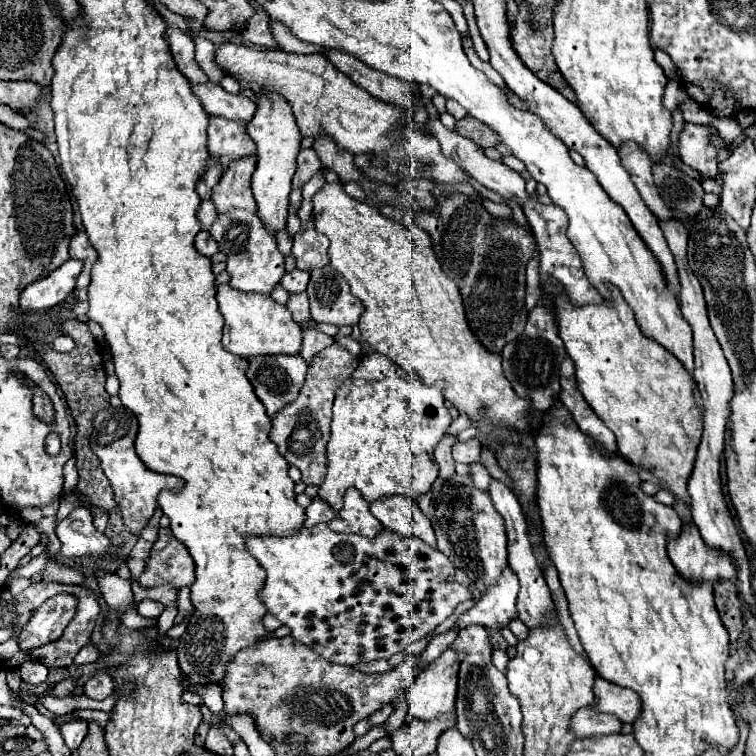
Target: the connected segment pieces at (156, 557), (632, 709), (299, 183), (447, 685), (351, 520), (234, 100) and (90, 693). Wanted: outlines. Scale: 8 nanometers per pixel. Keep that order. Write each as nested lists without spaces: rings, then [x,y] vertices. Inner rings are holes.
[[[159,531],[159,537],[149,551],[149,559],[147,559],[145,571],[139,577],[139,583],[143,587],[157,587],[163,583],[173,583],[177,589],[181,589],[183,585],[191,585],[193,581],[195,581],[195,565],[187,547],[181,541],[177,541],[171,533],[161,537],[161,531]]]
[[[597,677],[593,691],[599,697],[597,709],[601,709],[603,713],[613,713],[623,723],[633,723],[639,717],[641,699],[637,697],[635,691],[617,687],[611,681],[605,681],[603,677]]]
[[[301,149],[297,157],[297,171],[293,177],[293,187],[303,187],[317,171],[321,169],[321,161],[313,149]]]
[[[447,647],[423,673],[419,673],[409,689],[411,715],[423,721],[431,721],[439,713],[455,709],[457,697],[457,673],[465,655]]]
[[[349,487],[343,495],[343,509],[337,513],[337,517],[329,523],[329,529],[335,533],[355,533],[355,535],[363,535],[363,537],[377,537],[383,527],[379,525],[379,521],[371,515],[369,511],[369,503],[361,497],[361,493],[357,493],[357,489]]]
[[[213,83],[213,87],[195,85],[191,89],[199,97],[201,105],[207,109],[209,115],[249,123],[257,111],[257,103],[253,99],[249,99],[243,93],[231,95],[231,93],[223,91],[221,85],[215,85],[215,83]]]
[[[99,673],[99,675],[91,677],[91,679],[85,683],[83,693],[85,693],[89,699],[103,701],[107,695],[113,693],[113,679],[111,679],[111,675]]]

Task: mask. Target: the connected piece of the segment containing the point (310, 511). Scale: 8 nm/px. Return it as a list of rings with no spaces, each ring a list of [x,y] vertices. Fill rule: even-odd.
[[[319,497],[313,499],[313,503],[307,507],[307,519],[305,519],[305,527],[315,527],[319,523],[329,523],[335,517],[337,511],[329,509],[329,505],[325,505],[325,501],[321,501]]]

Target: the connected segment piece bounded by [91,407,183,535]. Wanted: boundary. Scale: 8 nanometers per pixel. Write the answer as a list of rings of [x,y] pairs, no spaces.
[[[107,407],[99,411],[93,419],[93,435],[91,435],[91,449],[99,457],[101,467],[113,487],[115,501],[119,505],[119,511],[123,515],[125,527],[137,535],[153,517],[153,511],[157,509],[157,495],[161,489],[169,491],[181,491],[183,481],[173,475],[161,475],[155,471],[149,471],[143,461],[135,453],[135,437],[137,437],[137,419],[129,409],[125,407]]]

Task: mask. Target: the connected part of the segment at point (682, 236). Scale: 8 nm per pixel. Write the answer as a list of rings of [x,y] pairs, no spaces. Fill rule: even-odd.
[[[669,219],[669,221],[659,221],[659,227],[667,239],[667,245],[675,257],[675,265],[677,265],[677,275],[679,275],[679,283],[681,283],[681,315],[683,319],[691,325],[693,329],[693,345],[695,345],[695,381],[697,387],[701,391],[703,397],[703,437],[699,443],[699,451],[697,451],[697,459],[695,459],[695,469],[689,477],[689,497],[691,497],[691,513],[693,513],[693,521],[701,531],[701,537],[707,545],[725,551],[727,555],[733,555],[735,561],[747,561],[745,555],[745,547],[739,535],[739,529],[735,527],[727,503],[723,499],[723,491],[721,491],[721,479],[719,479],[719,465],[721,465],[721,453],[723,453],[723,445],[725,445],[725,425],[729,419],[729,399],[733,395],[733,379],[731,379],[731,369],[727,365],[727,359],[721,351],[721,345],[709,325],[707,319],[707,307],[705,307],[705,299],[703,299],[703,289],[701,283],[697,281],[697,277],[693,275],[693,271],[687,265],[687,257],[685,257],[685,249],[687,249],[687,231],[685,225],[677,219]]]

